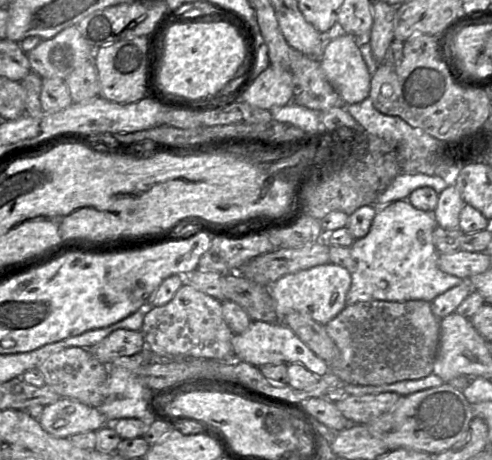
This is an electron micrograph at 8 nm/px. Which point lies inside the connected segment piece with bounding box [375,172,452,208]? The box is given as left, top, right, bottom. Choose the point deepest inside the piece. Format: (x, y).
(404, 184)

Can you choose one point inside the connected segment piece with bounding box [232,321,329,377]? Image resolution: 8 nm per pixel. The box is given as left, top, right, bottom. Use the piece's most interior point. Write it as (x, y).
(263, 343)

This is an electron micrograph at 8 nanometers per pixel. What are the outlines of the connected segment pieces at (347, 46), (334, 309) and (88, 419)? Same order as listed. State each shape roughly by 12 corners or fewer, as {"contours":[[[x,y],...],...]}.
{"contours":[[[354,35],[319,61],[346,105],[369,97],[372,75]],[[329,262],[270,286],[279,320],[326,325],[347,306],[347,269]],[[66,397],[38,420],[56,438],[110,424],[97,408]]]}

